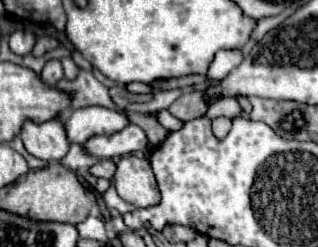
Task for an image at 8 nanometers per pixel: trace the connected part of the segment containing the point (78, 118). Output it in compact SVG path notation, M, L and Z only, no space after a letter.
M85 107L69 111L65 119L65 131L71 143L83 145L93 135L111 135L129 125L129 119L123 111L105 109L105 107Z

